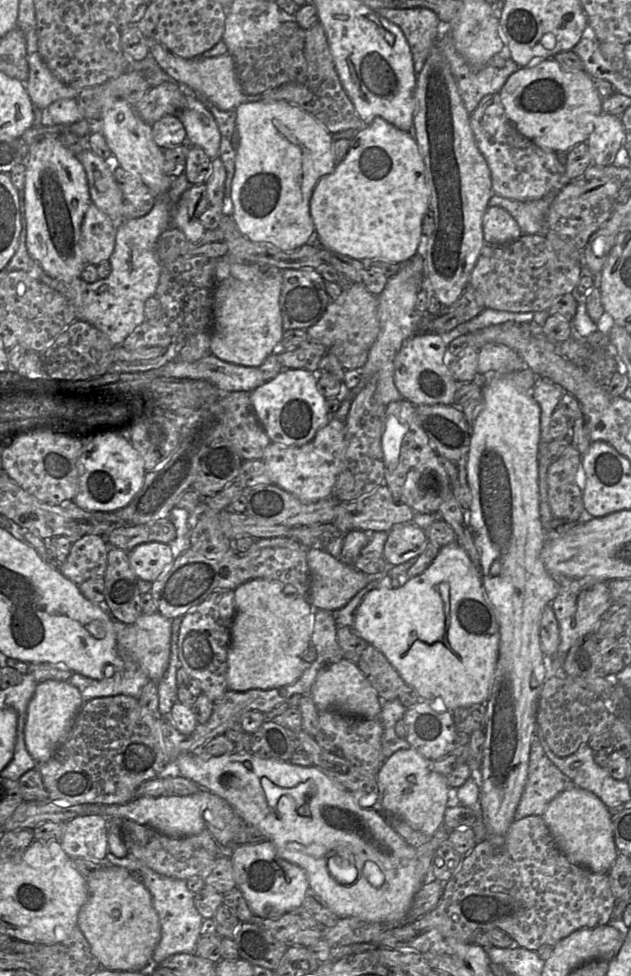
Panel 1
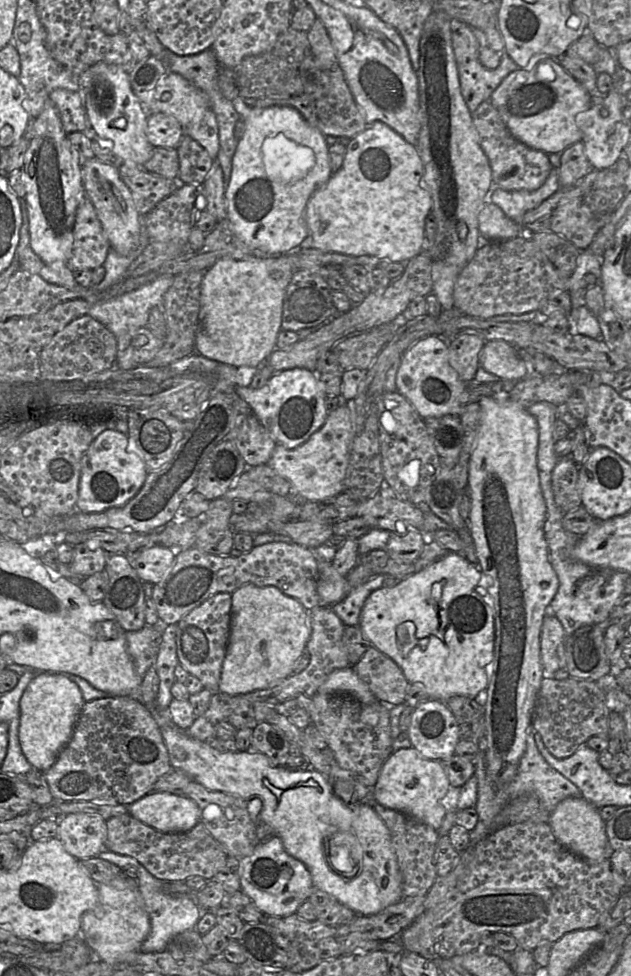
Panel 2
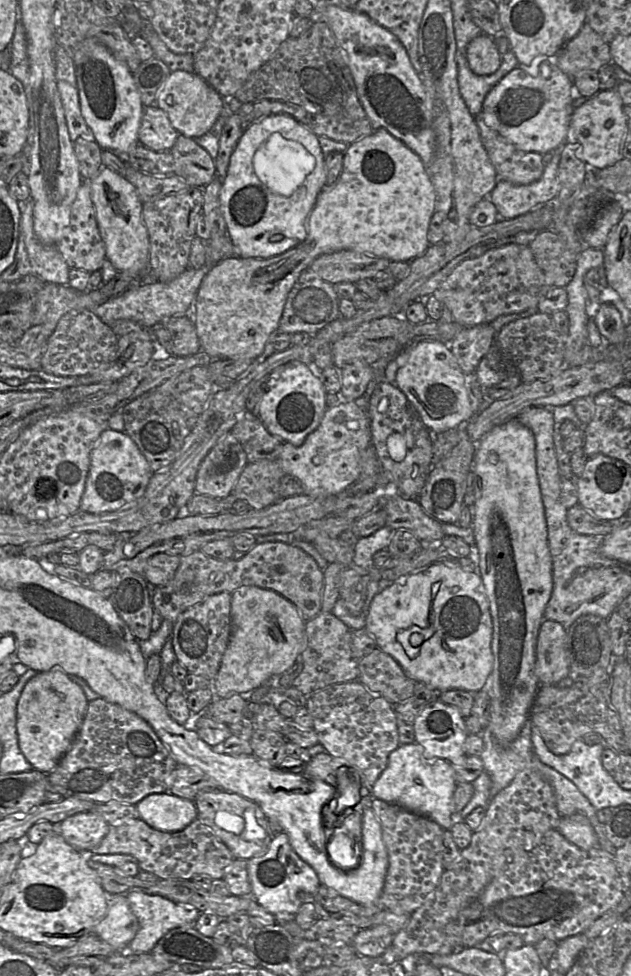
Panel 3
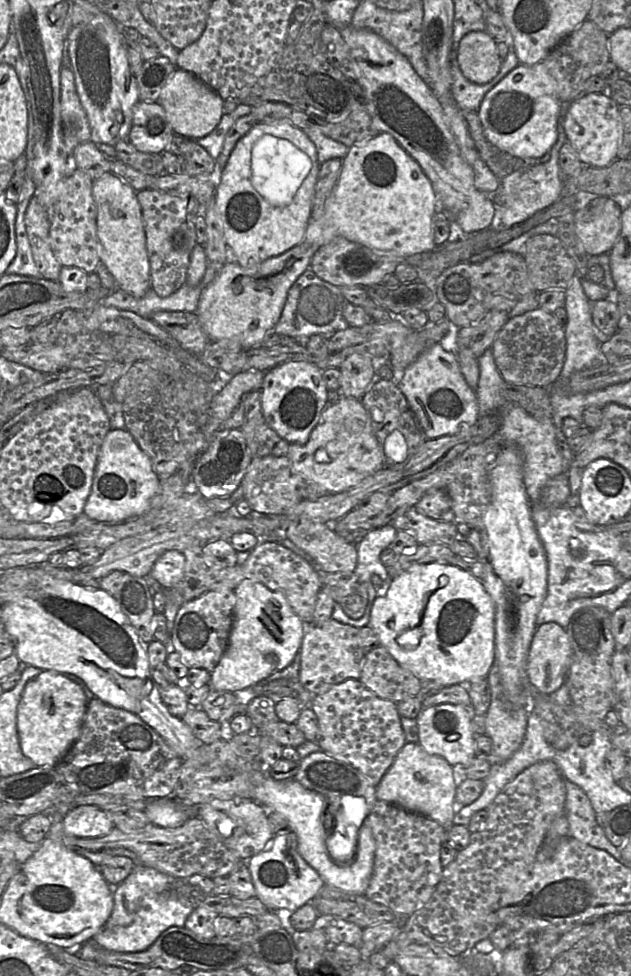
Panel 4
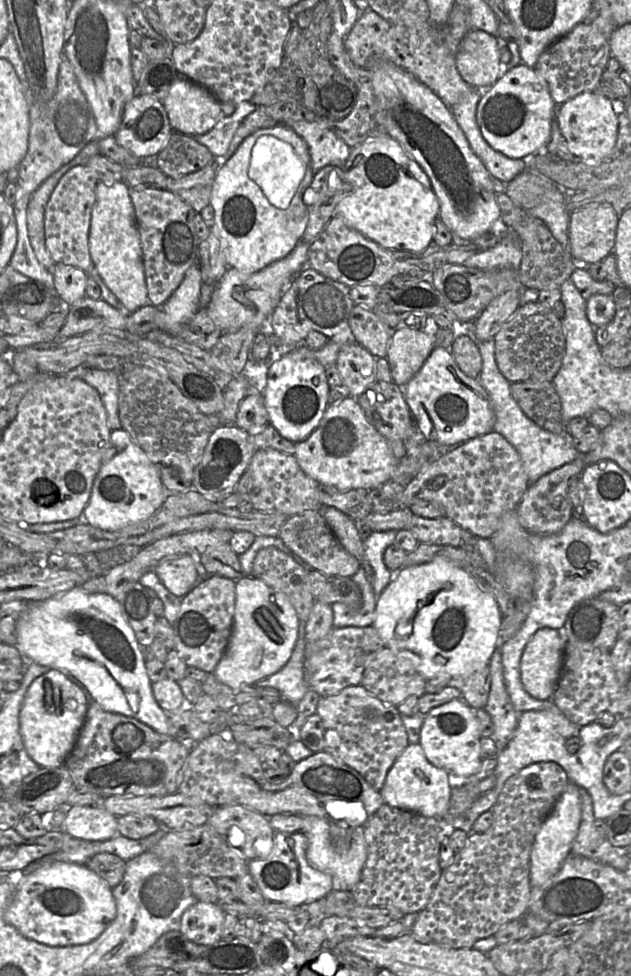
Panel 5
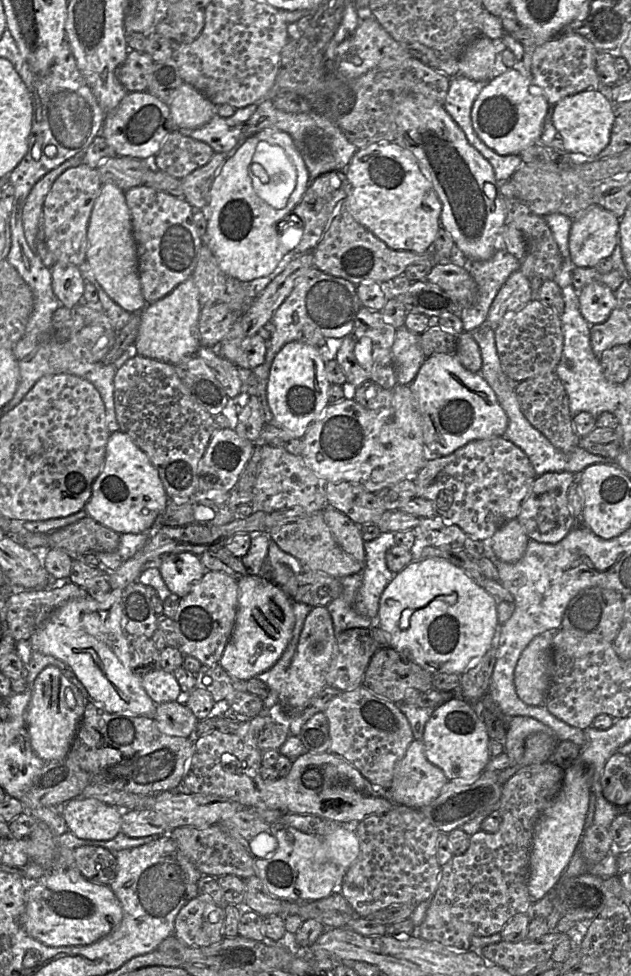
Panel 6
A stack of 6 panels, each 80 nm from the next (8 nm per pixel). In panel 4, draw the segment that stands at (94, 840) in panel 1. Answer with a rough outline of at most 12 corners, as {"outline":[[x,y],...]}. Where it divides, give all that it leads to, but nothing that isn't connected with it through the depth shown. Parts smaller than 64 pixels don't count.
{"outline":[[73,807],[63,818],[64,834],[106,836],[114,827],[110,812]]}

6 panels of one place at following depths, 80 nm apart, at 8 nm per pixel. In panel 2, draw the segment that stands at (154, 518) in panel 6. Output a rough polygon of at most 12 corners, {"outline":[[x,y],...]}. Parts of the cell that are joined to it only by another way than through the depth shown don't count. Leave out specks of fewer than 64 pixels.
{"outline":[[102,430],[81,459],[76,509],[125,505],[149,471],[129,436]]}

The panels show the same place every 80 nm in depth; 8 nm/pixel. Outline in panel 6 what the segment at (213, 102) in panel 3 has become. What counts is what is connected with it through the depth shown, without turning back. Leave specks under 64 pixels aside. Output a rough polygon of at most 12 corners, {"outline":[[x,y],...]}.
{"outline":[[188,83],[169,103],[171,126],[200,128],[217,105]]}

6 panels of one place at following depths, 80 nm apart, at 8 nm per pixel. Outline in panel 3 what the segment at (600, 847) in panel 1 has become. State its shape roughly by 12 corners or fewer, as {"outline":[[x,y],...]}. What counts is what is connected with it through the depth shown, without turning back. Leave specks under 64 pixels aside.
{"outline":[[583,814],[561,817],[557,830],[583,850],[600,847]]}

